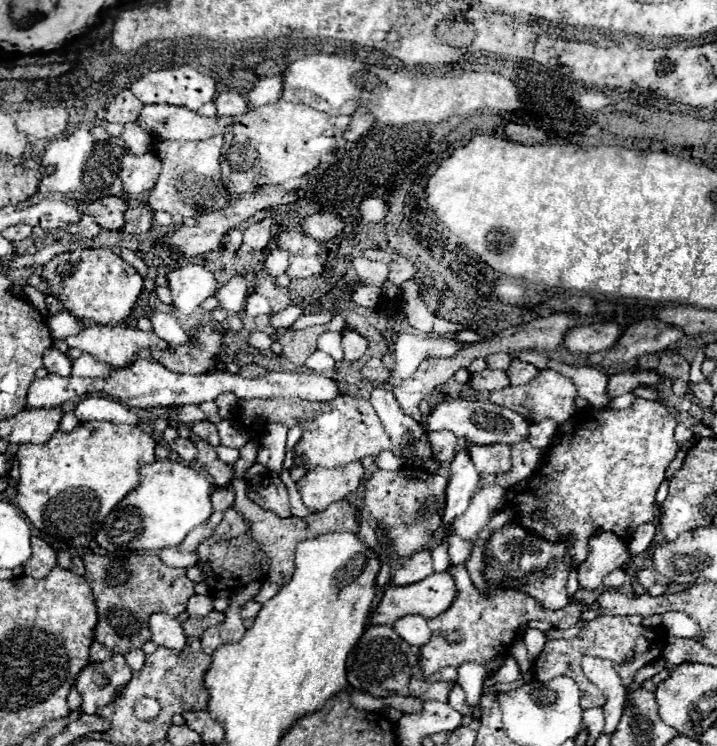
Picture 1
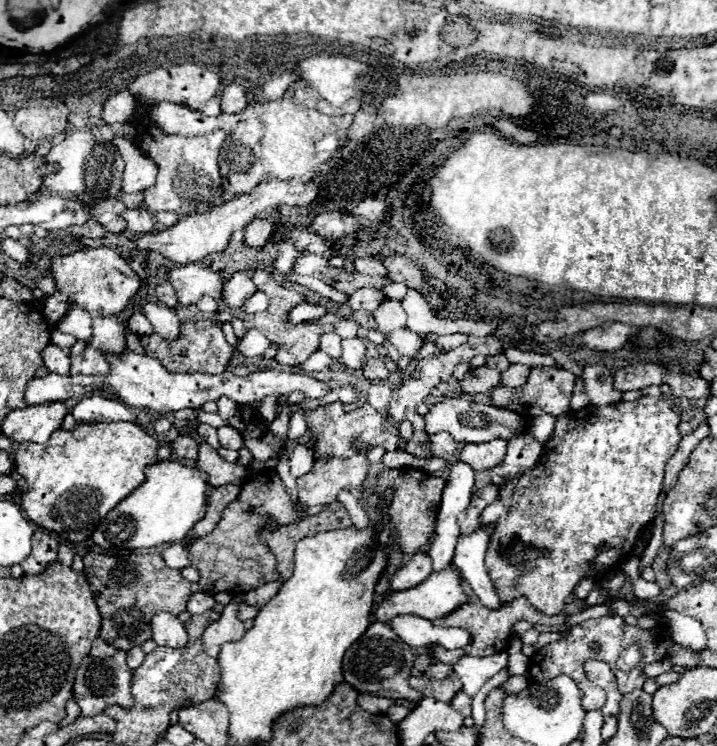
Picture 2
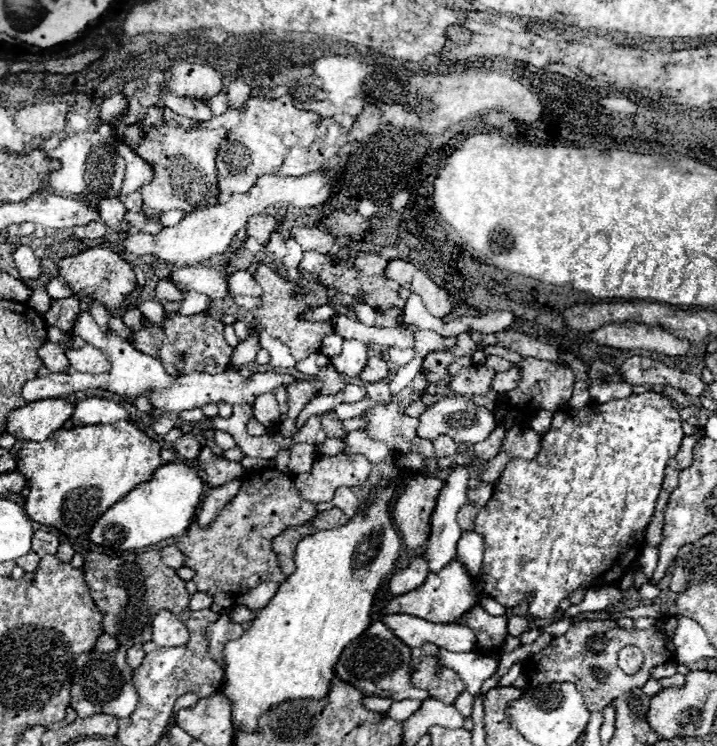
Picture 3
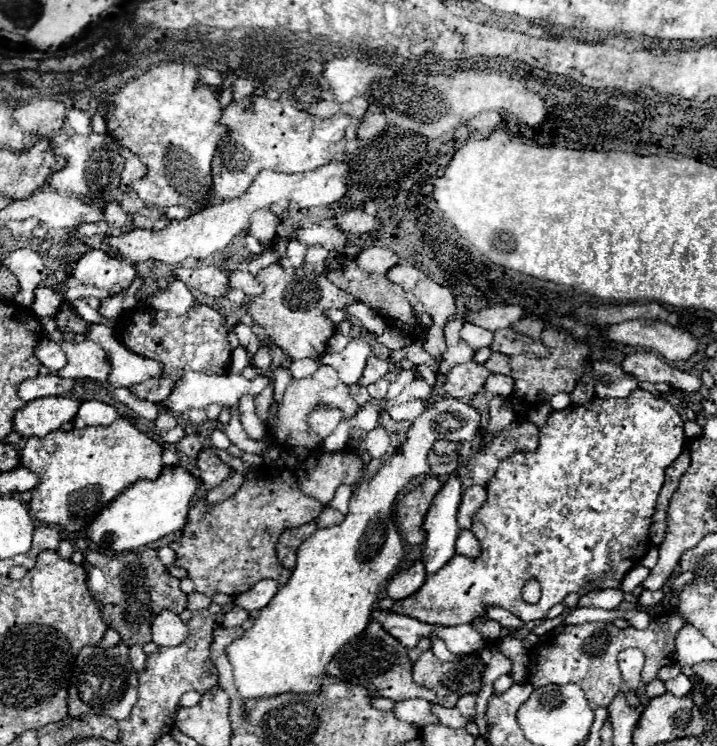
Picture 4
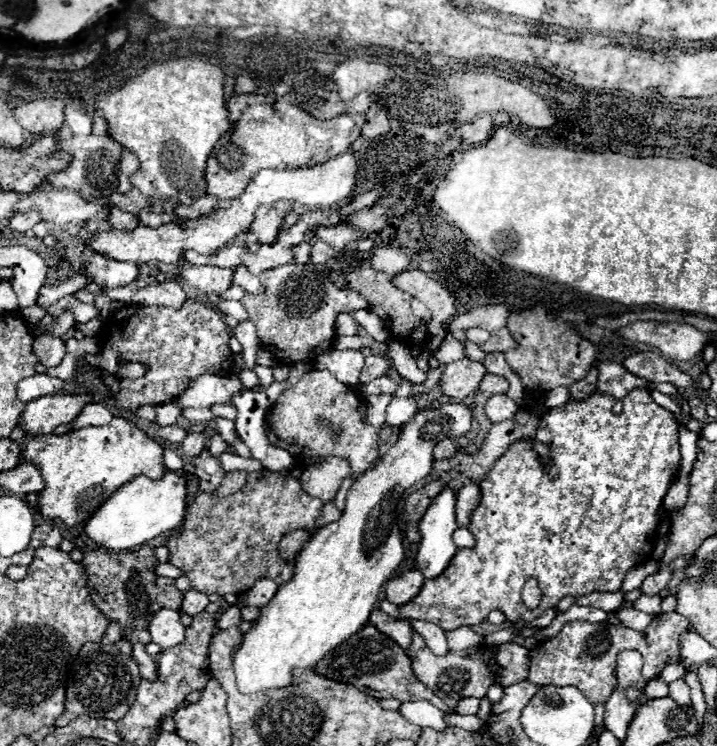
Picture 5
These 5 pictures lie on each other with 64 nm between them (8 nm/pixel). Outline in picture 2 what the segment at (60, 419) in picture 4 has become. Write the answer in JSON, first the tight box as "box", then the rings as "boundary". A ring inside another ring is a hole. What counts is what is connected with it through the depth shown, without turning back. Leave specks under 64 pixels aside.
{"box":[2,402,68,444],"boundary":[[[62,402],[26,406],[14,410],[2,422],[2,434],[12,442],[36,442],[44,444],[54,430],[62,426],[68,408]]]}

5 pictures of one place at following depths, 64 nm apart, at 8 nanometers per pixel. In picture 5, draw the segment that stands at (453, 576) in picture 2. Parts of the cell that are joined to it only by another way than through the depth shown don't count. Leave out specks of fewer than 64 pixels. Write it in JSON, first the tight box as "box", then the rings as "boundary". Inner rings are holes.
{"box":[398,388,680,630],"boundary":[[[636,388],[634,392],[628,392],[622,400],[616,400],[614,396],[608,394],[600,394],[598,390],[588,396],[586,400],[574,400],[570,398],[568,404],[564,404],[562,408],[552,408],[538,424],[538,432],[534,436],[532,442],[514,442],[508,452],[504,456],[500,456],[492,468],[492,472],[478,484],[482,488],[482,500],[478,504],[478,508],[472,512],[472,520],[468,524],[468,530],[474,534],[476,546],[474,550],[458,550],[454,560],[450,562],[450,568],[446,568],[446,572],[442,572],[442,576],[438,576],[438,580],[426,582],[422,586],[422,592],[418,592],[418,596],[414,596],[414,600],[410,600],[410,604],[398,606],[400,616],[408,618],[408,620],[428,620],[438,624],[442,630],[454,630],[460,626],[474,626],[482,620],[486,620],[486,616],[490,614],[490,610],[502,610],[506,614],[506,618],[510,622],[532,622],[536,620],[546,608],[552,608],[558,604],[560,598],[564,596],[584,596],[584,594],[592,594],[592,592],[618,592],[622,588],[622,580],[626,576],[626,572],[638,564],[644,564],[652,558],[654,546],[658,542],[658,534],[654,532],[658,528],[658,506],[660,500],[666,496],[668,488],[670,488],[670,478],[672,472],[680,466],[680,444],[678,444],[678,420],[674,418],[672,412],[664,410],[662,406],[658,406],[650,392],[642,392],[642,388]],[[542,442],[550,448],[550,466],[544,466],[538,458],[538,454],[534,452],[532,444]],[[528,578],[536,578],[542,590],[542,600],[540,606],[530,610],[524,606],[520,592],[522,586]]]}

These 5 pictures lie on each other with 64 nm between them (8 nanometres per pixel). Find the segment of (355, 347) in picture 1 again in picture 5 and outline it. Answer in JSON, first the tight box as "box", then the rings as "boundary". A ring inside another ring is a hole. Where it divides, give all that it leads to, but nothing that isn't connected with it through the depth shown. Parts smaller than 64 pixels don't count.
{"box":[314,350,366,386],"boundary":[[[332,350],[328,354],[322,354],[322,356],[316,356],[314,358],[314,368],[316,370],[330,370],[342,384],[346,386],[356,386],[360,380],[360,372],[362,372],[362,366],[364,366],[364,358],[366,358],[366,352],[362,350],[344,350],[344,352],[338,352],[338,350]]]}

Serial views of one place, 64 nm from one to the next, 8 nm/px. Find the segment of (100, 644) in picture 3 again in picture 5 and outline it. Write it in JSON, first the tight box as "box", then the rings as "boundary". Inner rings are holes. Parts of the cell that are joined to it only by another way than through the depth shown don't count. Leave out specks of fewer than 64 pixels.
{"box":[102,622,122,646],"boundary":[[[110,622],[110,626],[108,626],[108,630],[104,632],[104,638],[102,638],[102,646],[106,646],[106,644],[114,644],[114,642],[118,642],[118,640],[122,640],[122,630],[120,630],[120,626],[116,624],[116,622]]]}

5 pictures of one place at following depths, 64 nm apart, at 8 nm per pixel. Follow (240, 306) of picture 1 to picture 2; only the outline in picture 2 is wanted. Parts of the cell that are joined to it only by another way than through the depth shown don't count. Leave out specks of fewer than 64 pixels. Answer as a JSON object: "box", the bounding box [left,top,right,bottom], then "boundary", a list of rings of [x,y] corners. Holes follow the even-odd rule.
{"box":[222,272,256,308],"boundary":[[[236,272],[226,284],[222,292],[222,300],[230,308],[242,308],[244,300],[256,292],[256,284],[246,276],[246,272]]]}

